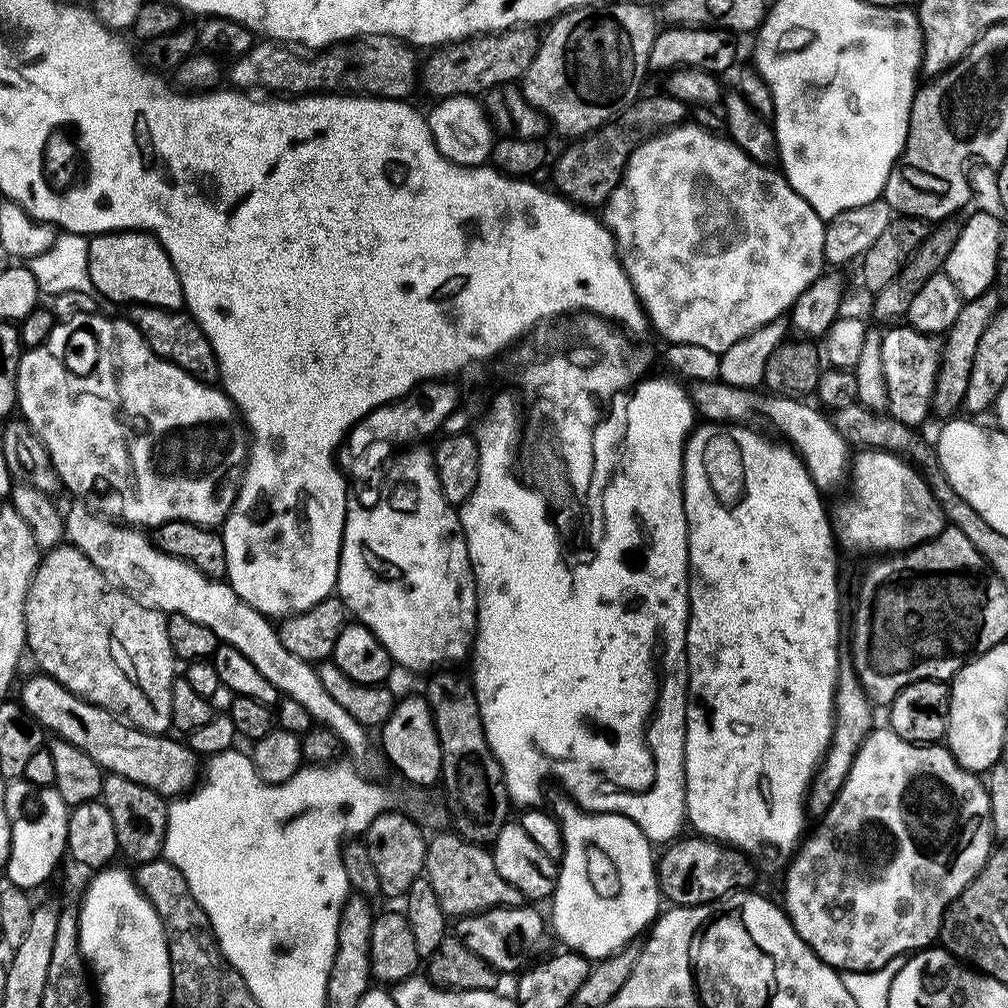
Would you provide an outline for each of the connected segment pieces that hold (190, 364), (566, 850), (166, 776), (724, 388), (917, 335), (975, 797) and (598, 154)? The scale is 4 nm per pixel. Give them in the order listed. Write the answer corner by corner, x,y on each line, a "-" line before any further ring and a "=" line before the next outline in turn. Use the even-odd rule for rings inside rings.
142,304
133,307
131,312
132,323
142,334
145,342
152,347
154,354
178,366
183,372
188,372
203,384
215,385
220,380
220,364
216,361
214,350
206,334
200,329
199,322
193,320
187,311
155,308
149,304
=
559,795
550,807
560,827
563,845
556,890
550,897
550,928
556,931
565,949
582,954
590,962
602,961
627,949
628,943
639,932
647,933
661,915
654,850
645,832
632,819
587,812
571,797
=
35,675
21,686
18,703
53,737
70,742
78,746
78,750
90,754
90,758
94,758
94,762
98,762
105,773
124,776
163,798
179,798
197,783
198,756
187,743
179,744
171,740
168,734
134,728
105,708
75,696
54,677
=
696,382
693,384
694,386
691,385
690,388
692,402
695,411
705,421
716,424
744,424
745,422
752,422
748,420
760,420
765,416
785,436
781,437
791,445
796,455
803,460
806,470
810,474
812,481
816,483
817,488
827,490
827,488
838,487
843,480
845,483
846,477
850,472
850,445
847,440
842,438
842,434
838,434
835,423
829,417
827,420
823,416
825,413
815,403
813,403
814,405
803,404
805,402
803,399
793,398
791,395
768,394
764,395
765,397
759,396
759,391
751,388
735,388
723,382
=
889,327
889,332
883,333
882,342
882,374
886,374
888,391
887,411
898,422
919,426
932,412
932,395
940,369
942,344
935,335
920,332
917,328
896,327
=
877,727
869,732
868,737
864,739
850,766
848,777
840,787
840,792
828,807
828,811
819,817
820,825
803,837
802,843
789,859
783,873
785,876
782,907
788,913
788,919
792,921
794,930
802,938
802,942
810,946
810,950
819,960
841,973
873,972
876,968
886,966
886,962
890,962
896,956
912,954
929,947
939,937
945,908
958,898
958,894
962,894
962,890
980,873
982,866
994,851
992,803
981,777
958,766
958,762
947,747
911,744
893,732
891,727
883,727
=
641,95
620,113
618,119
613,118
596,131
569,143
572,145
557,158
556,165
552,168
555,191
573,205
583,206
588,210
595,209
595,204
603,205
616,189
616,184
624,173
624,164
634,149
648,137
685,123
689,119
688,110
689,105
674,96

